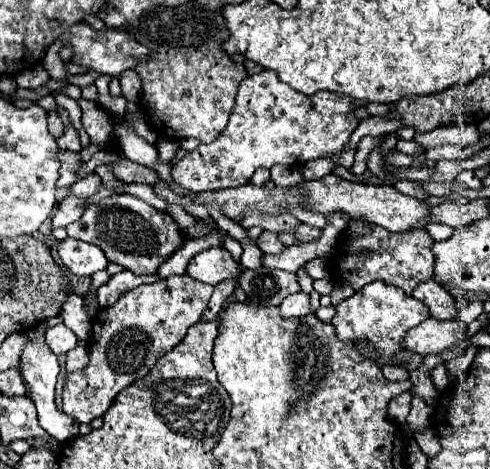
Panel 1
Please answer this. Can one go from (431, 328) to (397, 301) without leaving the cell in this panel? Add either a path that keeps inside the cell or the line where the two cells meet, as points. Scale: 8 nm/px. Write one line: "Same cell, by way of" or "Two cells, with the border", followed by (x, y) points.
Two cells, with the border (403, 349), (401, 342), (404, 335), (410, 329), (417, 327), (430, 317)

